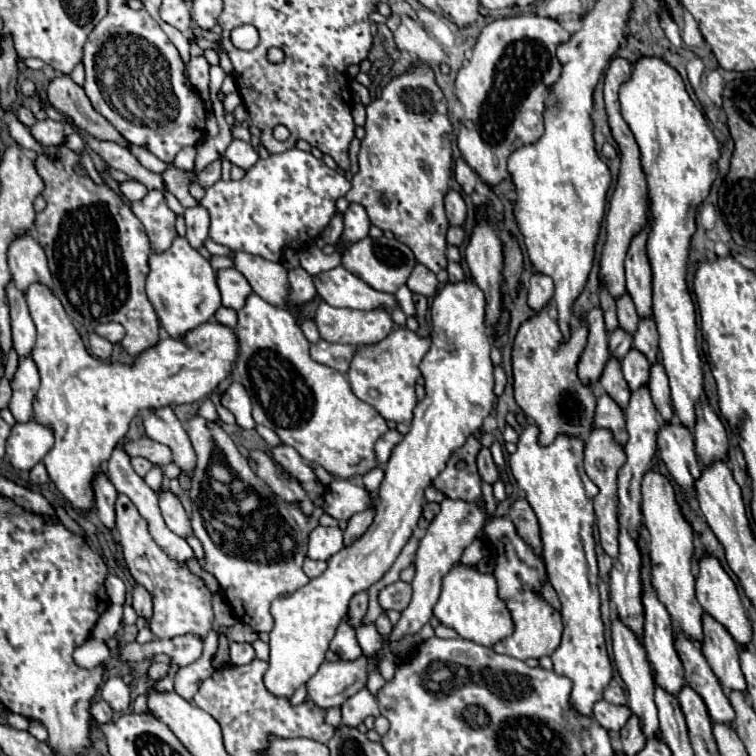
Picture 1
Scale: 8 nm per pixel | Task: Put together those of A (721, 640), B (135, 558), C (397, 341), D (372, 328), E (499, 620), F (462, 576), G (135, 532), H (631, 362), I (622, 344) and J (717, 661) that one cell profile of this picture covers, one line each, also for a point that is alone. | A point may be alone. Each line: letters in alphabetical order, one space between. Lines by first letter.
A J
B G
C
D
E F
H
I

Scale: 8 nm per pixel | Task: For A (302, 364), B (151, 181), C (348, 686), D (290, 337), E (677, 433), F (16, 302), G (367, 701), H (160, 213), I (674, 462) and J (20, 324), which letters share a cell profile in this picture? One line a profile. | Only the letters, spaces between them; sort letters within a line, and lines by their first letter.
A D
B
C
E I
F J
G
H

